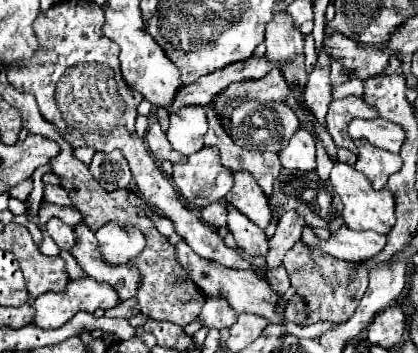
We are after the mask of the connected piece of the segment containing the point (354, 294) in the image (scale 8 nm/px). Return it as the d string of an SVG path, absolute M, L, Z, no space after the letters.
M296 241L294 247L284 255L284 267L292 285L298 289L288 301L284 315L288 321L298 325L312 325L316 321L348 321L368 287L368 267L364 267L364 263L340 261L328 253L322 253L322 249L308 249L308 245L302 241Z

